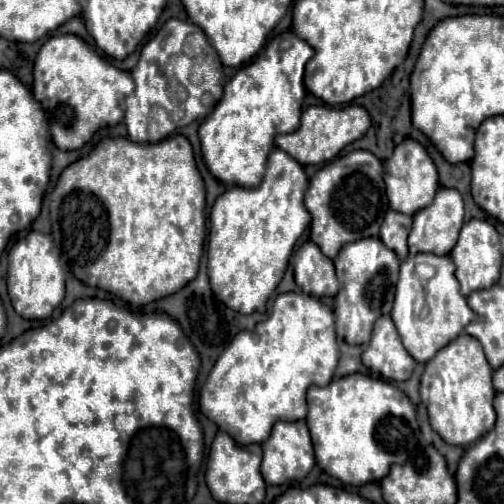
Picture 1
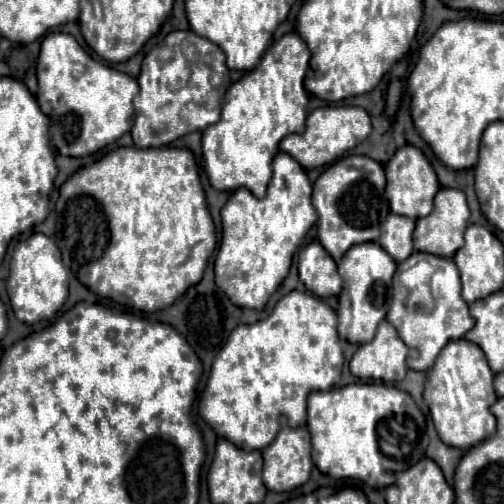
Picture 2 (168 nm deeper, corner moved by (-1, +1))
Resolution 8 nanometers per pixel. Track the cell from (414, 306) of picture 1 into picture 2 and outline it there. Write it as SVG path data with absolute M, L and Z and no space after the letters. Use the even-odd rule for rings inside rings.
M413 252L409 260L405 260L397 266L393 278L393 298L387 312L387 320L399 330L399 336L407 344L407 348L417 350L411 352L407 358L407 366L411 370L429 370L441 352L441 348L451 342L463 338L473 326L475 320L469 316L469 304L463 302L461 290L459 290L459 270L451 258L441 258L433 254L423 254L423 252Z

